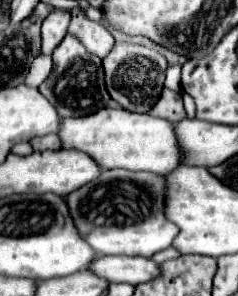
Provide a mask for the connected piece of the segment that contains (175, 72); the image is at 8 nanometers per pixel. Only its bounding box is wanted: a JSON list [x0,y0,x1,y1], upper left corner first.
[165,66,181,90]

